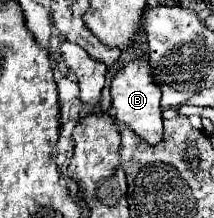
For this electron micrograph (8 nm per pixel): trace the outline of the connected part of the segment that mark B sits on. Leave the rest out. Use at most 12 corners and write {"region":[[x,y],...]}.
{"region":[[147,58],[121,64],[111,82],[115,118],[149,144],[163,138]]}

